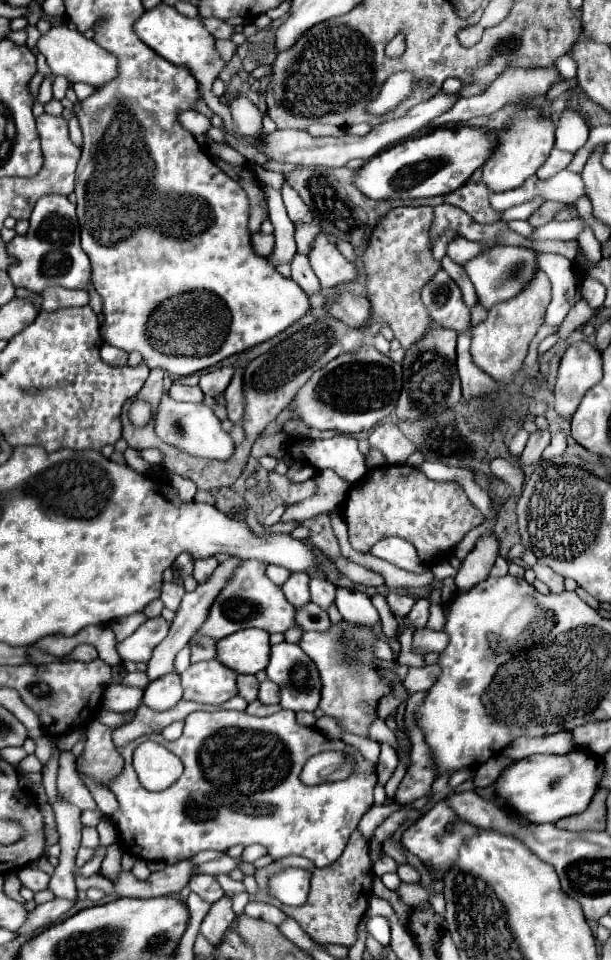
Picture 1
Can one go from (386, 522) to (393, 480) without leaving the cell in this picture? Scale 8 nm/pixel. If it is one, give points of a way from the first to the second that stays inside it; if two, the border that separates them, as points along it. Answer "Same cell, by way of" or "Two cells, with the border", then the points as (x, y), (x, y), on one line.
Same cell, by way of (395, 509), (389, 493)

